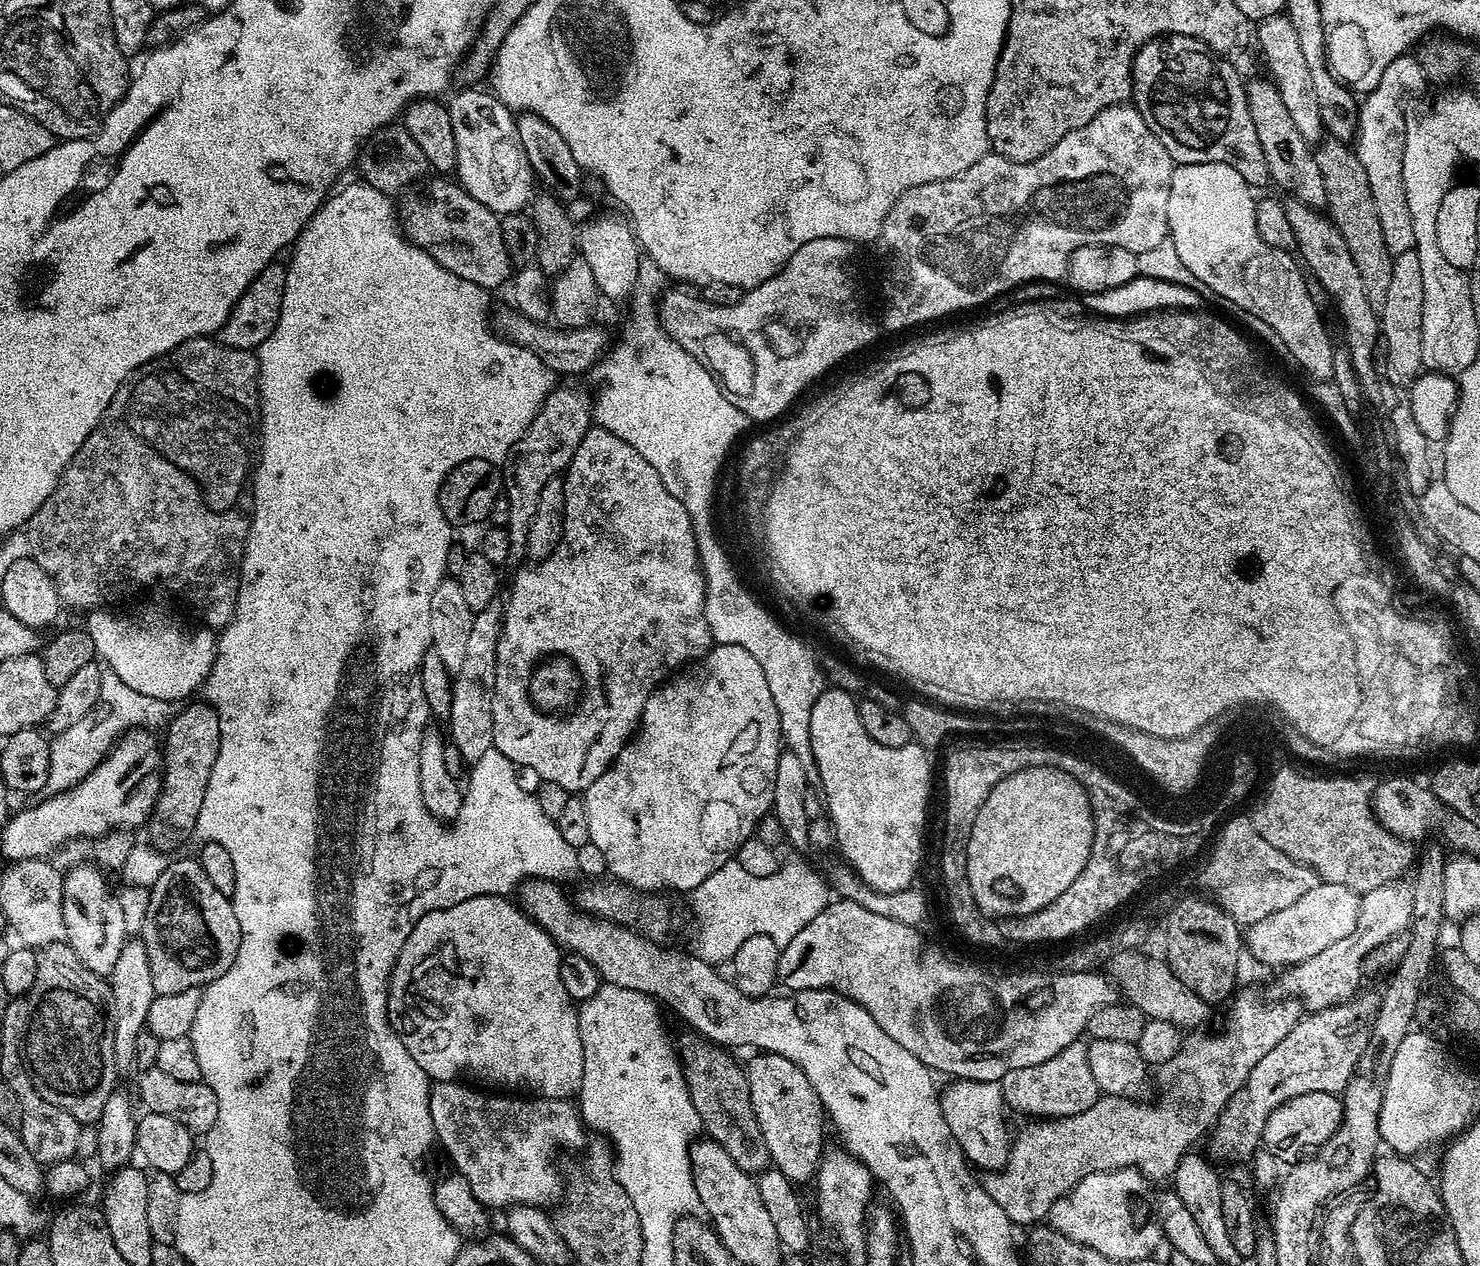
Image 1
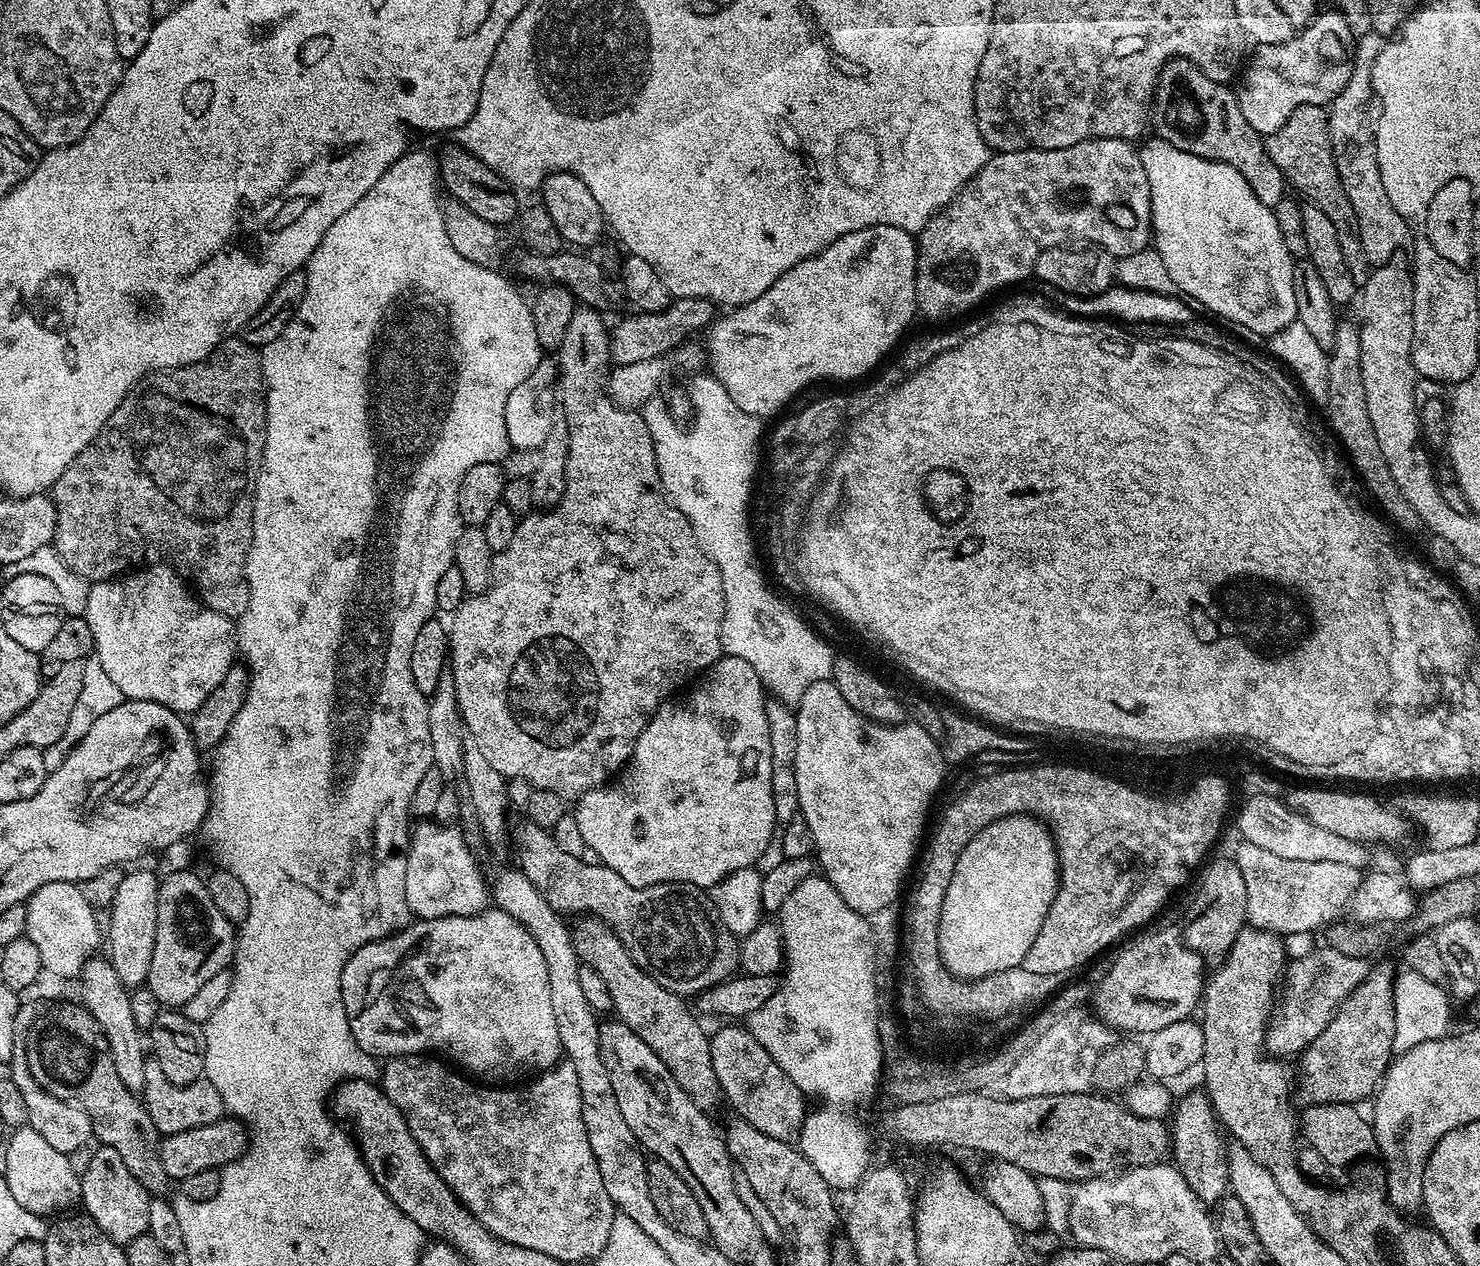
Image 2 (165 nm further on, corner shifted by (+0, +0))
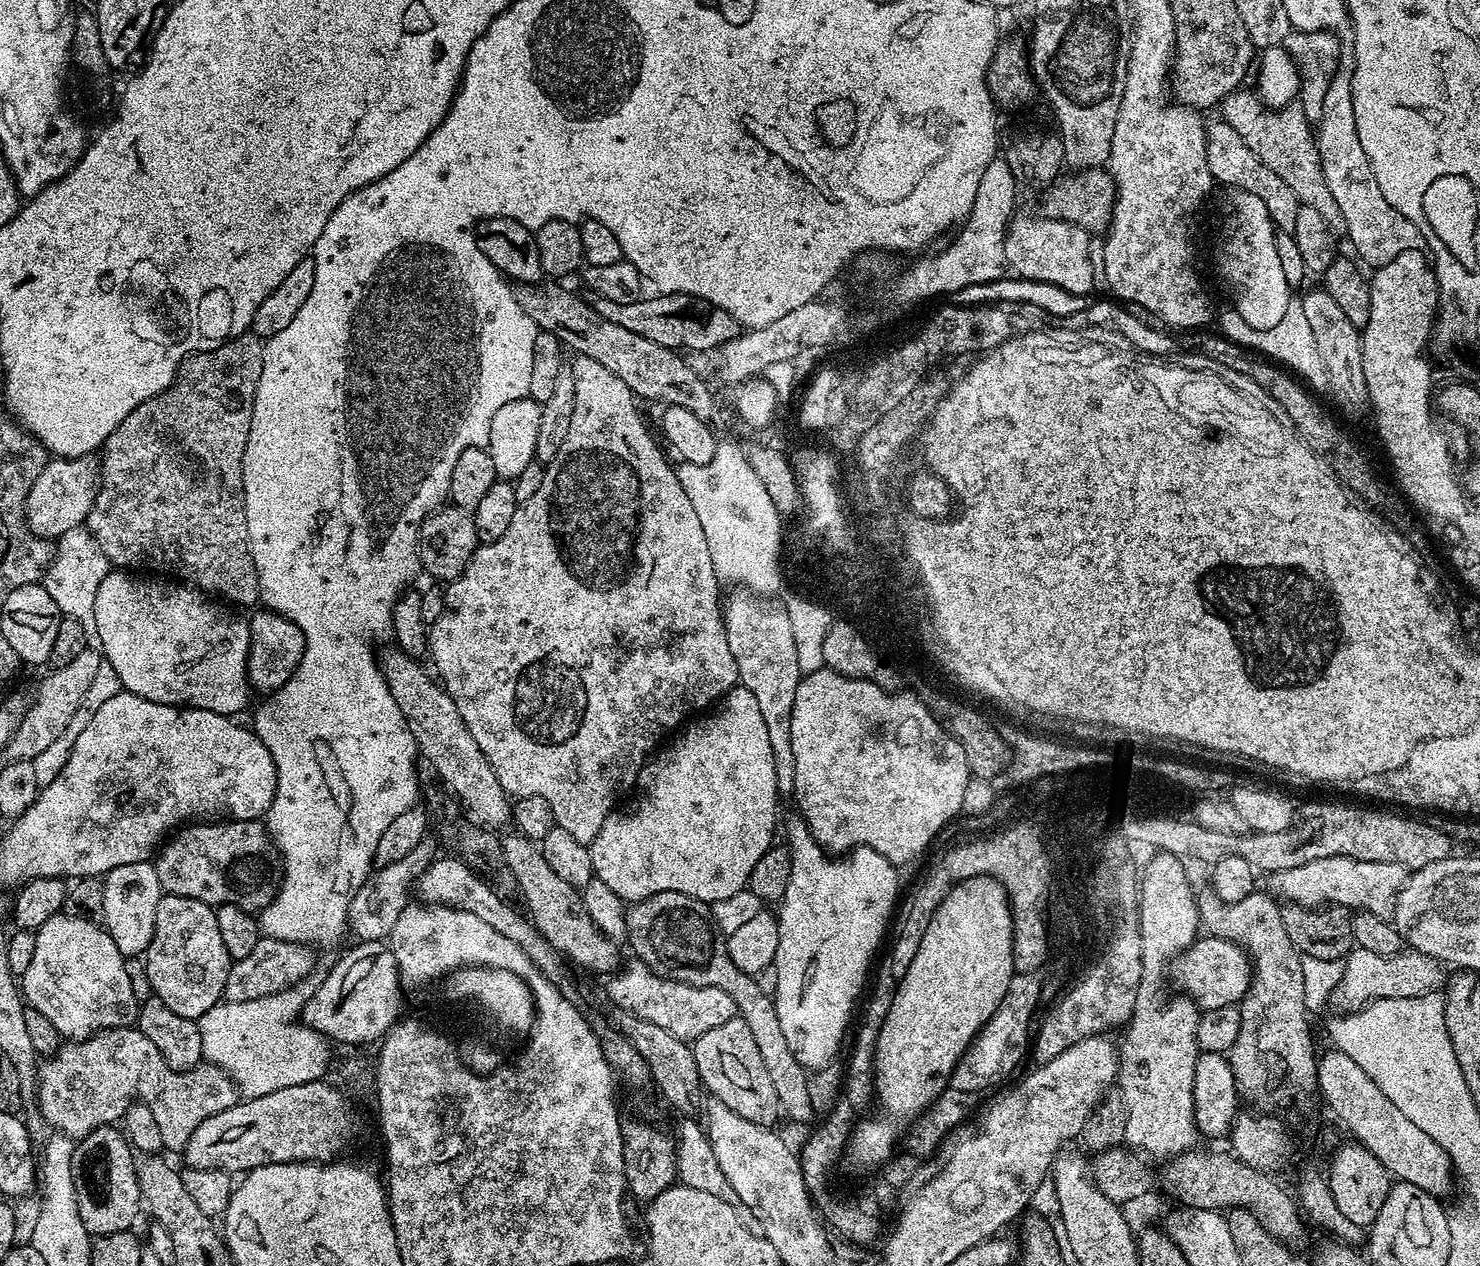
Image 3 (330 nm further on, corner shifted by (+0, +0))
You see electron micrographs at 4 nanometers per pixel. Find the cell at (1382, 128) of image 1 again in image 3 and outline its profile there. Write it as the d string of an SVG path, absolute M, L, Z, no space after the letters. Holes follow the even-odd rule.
M1351 27L1341 28L1344 29L1338 32L1338 70L1334 74L1334 82L1330 82L1326 90L1326 99L1322 101L1322 118L1314 135L1326 186L1330 186L1330 194L1334 194L1334 202L1338 202L1338 210L1342 210L1342 218L1346 222L1346 239L1352 243L1353 250L1357 252L1355 255L1361 261L1364 259L1372 264L1373 269L1377 269L1394 261L1404 250L1421 251L1425 242L1420 233L1421 227L1410 222L1410 218L1402 218L1402 214L1398 214L1398 210L1386 202L1378 182L1374 182L1370 158L1366 158L1366 150L1362 150L1362 141L1358 139L1358 126L1354 126L1354 34Z

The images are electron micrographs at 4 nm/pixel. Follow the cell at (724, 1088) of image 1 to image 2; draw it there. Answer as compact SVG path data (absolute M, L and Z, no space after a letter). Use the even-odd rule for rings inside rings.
M585 915L577 920L580 921L576 925L573 923L570 928L576 953L580 955L583 967L593 968L602 974L602 982L606 982L606 990L610 990L615 1015L623 1024L630 1026L630 1030L634 1030L634 1034L638 1034L638 1038L642 1038L642 1042L646 1042L646 1046L650 1046L658 1058L662 1058L666 1068L697 1106L712 1110L722 1100L720 1083L712 1061L712 1041L709 1033L704 1033L703 1026L695 1020L697 1017L690 1008L688 1013L684 1005L687 1004L685 997L666 990L666 986L662 986L662 982L651 972L639 968L634 958L630 958L616 931L605 920Z

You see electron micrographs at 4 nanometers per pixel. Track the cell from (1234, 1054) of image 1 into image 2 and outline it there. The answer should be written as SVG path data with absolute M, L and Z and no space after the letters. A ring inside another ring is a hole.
M1320 946L1307 956L1292 960L1282 977L1282 995L1274 1012L1266 1037L1266 1048L1273 1057L1295 1057L1326 1030L1330 1018L1340 1003L1368 977L1369 961L1362 957L1340 954L1327 946Z

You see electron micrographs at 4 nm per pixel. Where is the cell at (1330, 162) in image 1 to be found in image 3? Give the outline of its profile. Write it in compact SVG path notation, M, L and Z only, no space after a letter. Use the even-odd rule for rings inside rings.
M1234 91L1223 100L1223 123L1234 126L1238 138L1242 138L1242 142L1246 142L1246 146L1250 146L1250 150L1254 150L1254 154L1258 154L1258 158L1262 158L1262 162L1266 162L1266 166L1290 186L1290 190L1294 190L1301 204L1310 206L1320 215L1329 230L1334 234L1346 233L1342 210L1338 210L1338 202L1334 202L1334 194L1330 194L1330 186L1326 186L1322 174L1313 125L1309 124L1300 103L1293 102L1285 108L1267 108L1255 91L1244 91Z

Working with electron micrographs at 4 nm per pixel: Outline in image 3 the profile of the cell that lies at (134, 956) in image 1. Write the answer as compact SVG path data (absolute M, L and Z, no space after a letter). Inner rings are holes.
M143 860L125 866L115 867L105 873L103 883L103 927L114 939L118 952L126 958L138 958L147 953L150 939L153 938L154 919L158 902L163 895L158 882L156 865L153 861Z

